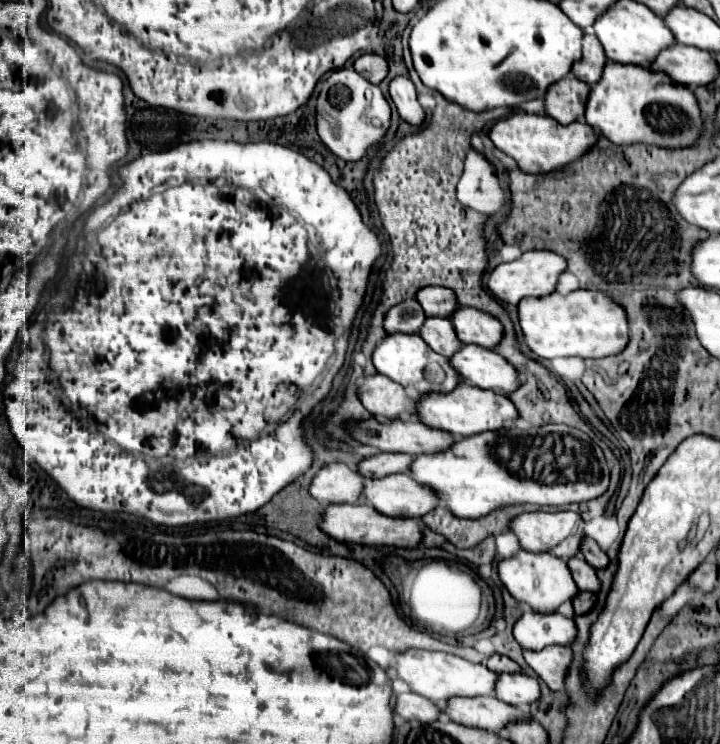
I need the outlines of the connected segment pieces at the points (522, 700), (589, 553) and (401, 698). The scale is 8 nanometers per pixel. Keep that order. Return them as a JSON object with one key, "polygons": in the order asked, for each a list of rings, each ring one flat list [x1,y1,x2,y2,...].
{"polygons":[[[500,674,496,698,512,706,532,704,540,698,540,684,526,674]],[[584,538,584,542,582,542,582,556,584,556,584,560,590,566,594,566,598,570,602,570,602,568,606,568,610,564,606,552,600,550,600,546,592,538]],[[414,692,410,694,396,694,394,698,394,714,404,720,418,720,422,724,430,724,440,718,442,708,430,702,424,696,418,696]]]}

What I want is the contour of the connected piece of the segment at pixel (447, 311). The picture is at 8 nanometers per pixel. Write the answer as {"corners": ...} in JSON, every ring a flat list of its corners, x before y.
{"corners":[[444,286,422,288,416,294,416,298,422,304,426,316,444,316,444,318,450,318,450,314,454,314,454,308,458,308,458,300,456,300,454,290,448,290]]}

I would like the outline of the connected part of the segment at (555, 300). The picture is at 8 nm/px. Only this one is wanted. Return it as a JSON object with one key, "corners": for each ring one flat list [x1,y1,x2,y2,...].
{"corners":[[574,290,566,296,554,292,542,298,524,298,518,304,518,314,526,344,538,358,602,358,620,354,626,342,630,342,626,310,600,290]]}

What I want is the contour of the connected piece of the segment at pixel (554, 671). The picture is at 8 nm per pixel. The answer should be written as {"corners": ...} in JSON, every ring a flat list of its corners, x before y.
{"corners":[[550,646,540,652,524,652,530,668,546,682,550,690,562,690,572,664,572,648]]}

